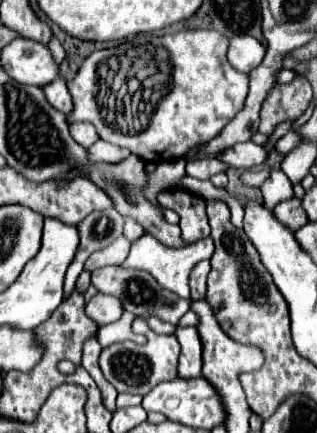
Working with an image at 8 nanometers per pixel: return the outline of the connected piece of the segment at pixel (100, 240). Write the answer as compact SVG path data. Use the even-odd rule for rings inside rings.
M99 210L99 212L91 212L81 224L79 224L79 234L81 234L81 244L79 250L75 254L73 264L69 266L65 274L64 280L64 296L65 300L69 298L69 294L73 292L77 279L83 271L85 260L95 252L101 250L105 246L109 246L111 242L115 242L121 234L123 234L123 216L113 210Z

